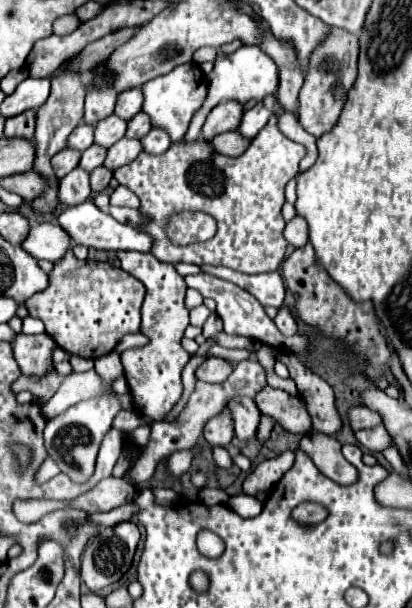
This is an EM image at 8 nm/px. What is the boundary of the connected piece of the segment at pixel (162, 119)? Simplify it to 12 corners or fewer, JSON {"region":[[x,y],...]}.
{"region":[[196,62],[142,86],[152,126],[184,138],[208,84]]}

